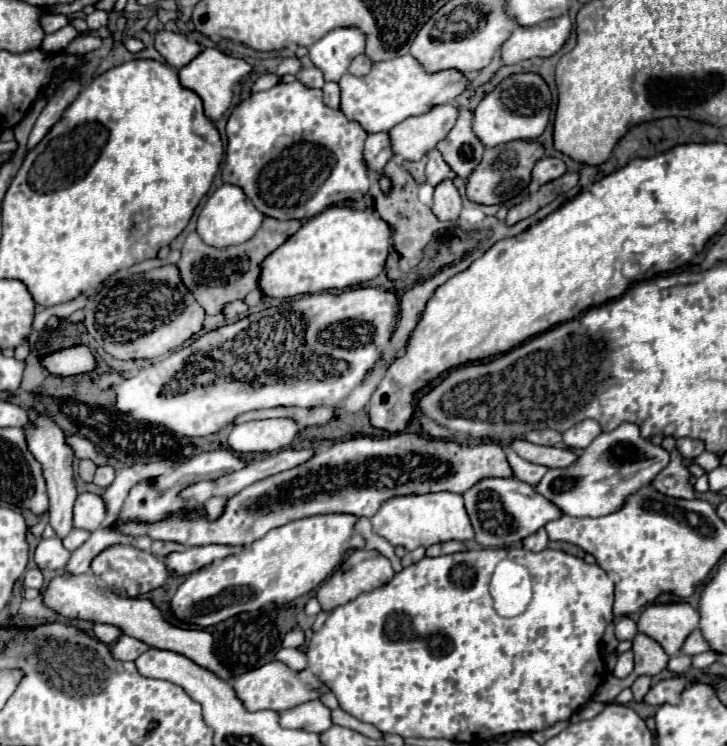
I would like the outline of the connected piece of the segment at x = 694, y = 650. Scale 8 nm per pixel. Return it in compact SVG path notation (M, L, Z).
M695 629L685 639L685 643L681 647L681 653L683 655L697 655L697 653L703 653L703 651L709 651L709 645L705 645L705 639L701 637L701 631Z

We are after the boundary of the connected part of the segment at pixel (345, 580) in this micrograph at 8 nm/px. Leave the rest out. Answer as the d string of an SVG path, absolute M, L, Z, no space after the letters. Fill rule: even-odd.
M355 549L351 551L343 563L333 571L333 575L323 581L317 589L317 599L321 603L321 607L325 611L329 609L335 609L339 605L345 605L349 601L353 601L355 597L359 597L361 593L367 593L367 591L373 591L385 583L389 583L393 579L395 571L391 567L391 561L387 557L383 557L379 551L367 551L367 549Z

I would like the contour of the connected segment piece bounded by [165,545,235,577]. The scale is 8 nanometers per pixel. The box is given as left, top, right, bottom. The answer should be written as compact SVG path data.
M203 545L203 547L189 547L183 553L171 553L165 557L165 565L171 573L177 573L179 577L187 577L205 565L233 555L235 549L227 545Z

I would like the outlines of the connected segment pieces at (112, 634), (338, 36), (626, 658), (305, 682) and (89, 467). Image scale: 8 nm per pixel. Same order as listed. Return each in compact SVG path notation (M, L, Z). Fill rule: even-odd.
M95 625L95 627L91 629L91 635L93 635L97 641L101 641L101 643L111 645L111 643L115 643L115 641L121 637L121 631L119 631L119 629L113 629L113 625Z
M333 29L309 47L309 59L323 71L325 81L339 81L349 63L365 51L365 35L359 29Z
M631 651L621 653L621 655L619 655L619 661L617 661L615 669L613 669L613 675L619 677L619 679L623 679L623 677L627 677L631 671L633 671L633 653L631 653Z
M271 661L259 669L247 671L241 677L233 679L231 685L247 711L261 711L261 709L285 711L285 709L291 709L305 701L317 699L321 691L329 691L329 689L325 689L325 685L321 685L321 681L317 681L317 677L313 677L313 673L309 673L309 667L301 673L295 673L281 661Z
M80 460L78 463L79 466L79 477L85 482L92 482L97 466L91 460Z

